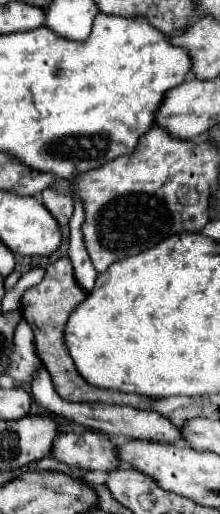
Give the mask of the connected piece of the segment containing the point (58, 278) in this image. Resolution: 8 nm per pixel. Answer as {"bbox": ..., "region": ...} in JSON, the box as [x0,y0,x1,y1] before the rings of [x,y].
{"bbox":[22,257,154,409],"region":[[[68,257],[58,259],[56,263],[48,265],[44,279],[38,285],[26,289],[26,293],[22,297],[22,313],[24,313],[26,321],[30,323],[30,327],[34,331],[36,353],[38,353],[40,361],[44,363],[44,367],[50,371],[56,393],[66,401],[78,401],[78,403],[96,403],[96,401],[116,403],[116,397],[118,397],[118,405],[148,409],[154,399],[134,397],[134,395],[128,395],[128,393],[116,393],[116,391],[110,391],[110,389],[98,389],[98,387],[86,383],[84,377],[76,371],[74,361],[72,361],[72,357],[66,349],[66,343],[64,343],[64,327],[66,327],[66,321],[68,321],[70,313],[82,303],[82,299],[86,299],[86,291],[82,291],[82,287],[78,287],[78,283],[74,279],[74,273],[72,273],[72,263],[70,263]]]}

